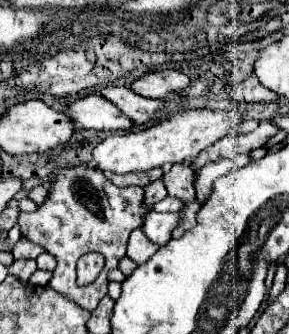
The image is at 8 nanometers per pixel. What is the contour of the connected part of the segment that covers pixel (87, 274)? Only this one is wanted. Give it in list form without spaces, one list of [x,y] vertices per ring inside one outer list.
[[[100,253],[84,255],[77,262],[77,284],[83,286],[94,282],[102,267],[104,267],[104,257]]]

